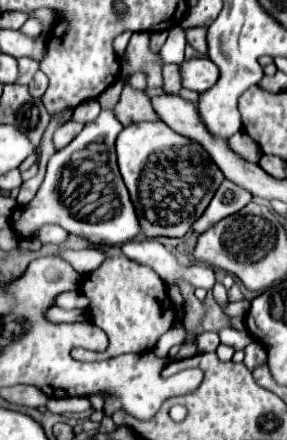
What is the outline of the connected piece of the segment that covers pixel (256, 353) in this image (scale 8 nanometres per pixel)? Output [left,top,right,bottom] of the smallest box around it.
[244,342,266,370]

